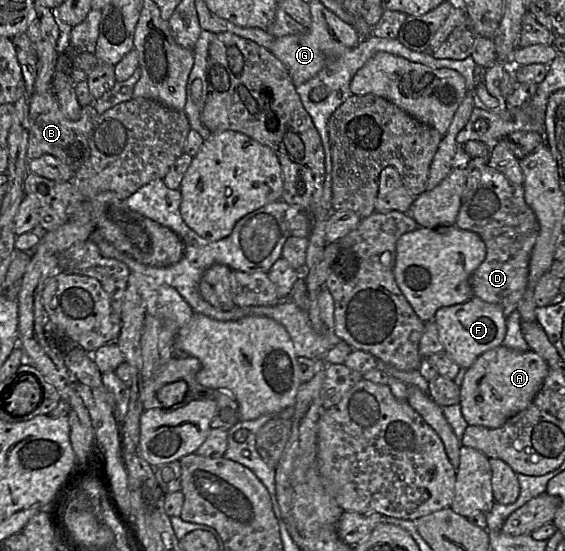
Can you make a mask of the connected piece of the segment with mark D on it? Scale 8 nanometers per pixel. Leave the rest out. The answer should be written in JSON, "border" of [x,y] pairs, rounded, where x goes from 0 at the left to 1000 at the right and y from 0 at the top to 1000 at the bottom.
{"border":[[[860,298],[848,307],[848,325],[844,336],[835,339],[835,352],[818,365],[804,410],[846,425],[860,446],[858,470],[832,505],[839,539],[885,555],[899,575],[913,564],[935,525],[936,474],[954,425],[954,407],[929,365],[926,338],[903,330],[887,312]]]}

